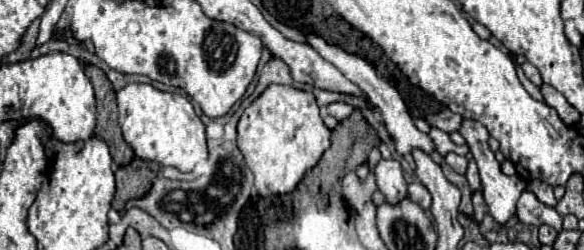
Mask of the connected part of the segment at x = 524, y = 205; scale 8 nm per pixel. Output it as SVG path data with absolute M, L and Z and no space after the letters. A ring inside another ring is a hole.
M523 192L521 194L521 198L517 202L517 218L523 224L535 224L535 226L549 224L557 232L563 230L563 226L561 226L563 224L563 218L557 214L557 210L541 204L531 192Z

